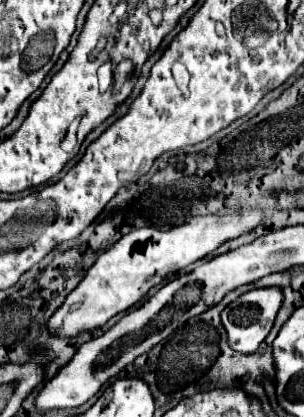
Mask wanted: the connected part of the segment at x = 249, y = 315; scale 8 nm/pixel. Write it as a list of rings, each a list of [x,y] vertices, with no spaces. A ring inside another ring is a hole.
[[[256,288],[252,292],[242,294],[234,304],[226,306],[222,310],[220,318],[222,318],[222,326],[228,334],[230,348],[240,354],[254,354],[258,350],[260,342],[268,336],[280,304],[282,304],[282,292],[278,288]]]

